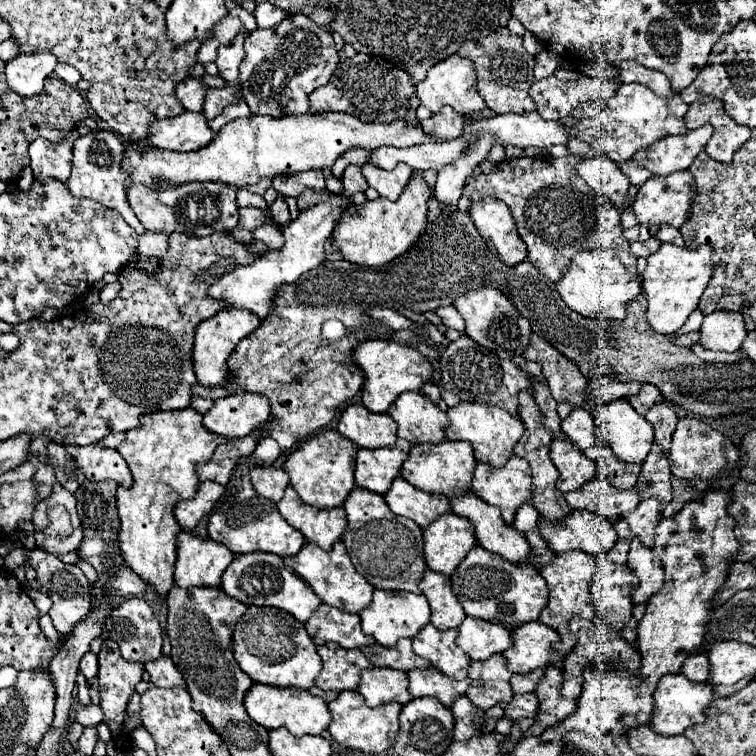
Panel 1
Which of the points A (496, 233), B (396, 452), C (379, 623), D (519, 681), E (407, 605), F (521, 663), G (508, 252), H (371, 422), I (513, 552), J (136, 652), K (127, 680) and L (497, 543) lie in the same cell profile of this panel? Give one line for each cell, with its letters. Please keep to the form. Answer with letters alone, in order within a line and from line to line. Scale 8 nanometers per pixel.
A G
B
C E
D
F
H
I L
J
K

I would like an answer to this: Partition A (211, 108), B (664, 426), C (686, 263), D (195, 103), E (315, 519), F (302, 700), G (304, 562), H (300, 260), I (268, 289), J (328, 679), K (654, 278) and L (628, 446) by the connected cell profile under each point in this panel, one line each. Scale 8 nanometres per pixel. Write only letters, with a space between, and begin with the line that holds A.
A
B
C K
D
E
F
G
H I
J
L

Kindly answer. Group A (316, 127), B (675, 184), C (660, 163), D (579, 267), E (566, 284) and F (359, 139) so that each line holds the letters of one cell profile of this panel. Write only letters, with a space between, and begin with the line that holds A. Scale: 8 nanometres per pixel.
A F
B
C
D E

